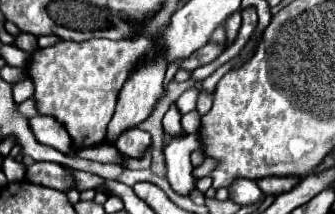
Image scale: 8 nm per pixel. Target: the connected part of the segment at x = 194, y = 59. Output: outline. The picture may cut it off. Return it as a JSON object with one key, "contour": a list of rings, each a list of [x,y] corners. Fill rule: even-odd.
{"contour":[[[209,42],[207,46],[203,46],[201,50],[197,50],[191,58],[187,58],[187,62],[181,62],[181,68],[193,72],[197,66],[205,66],[209,62],[213,62],[223,50],[227,48],[227,42],[223,44],[217,44],[217,42]]]}

